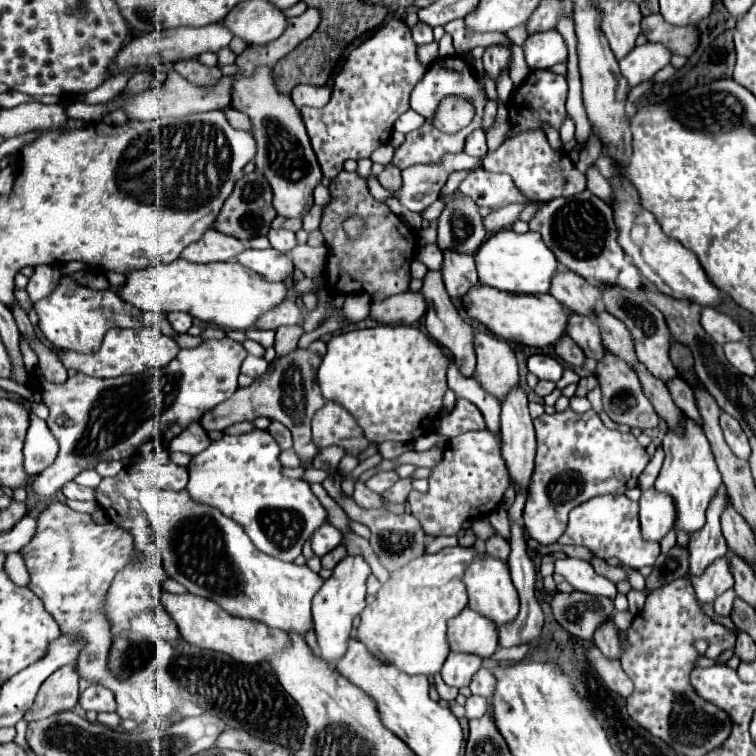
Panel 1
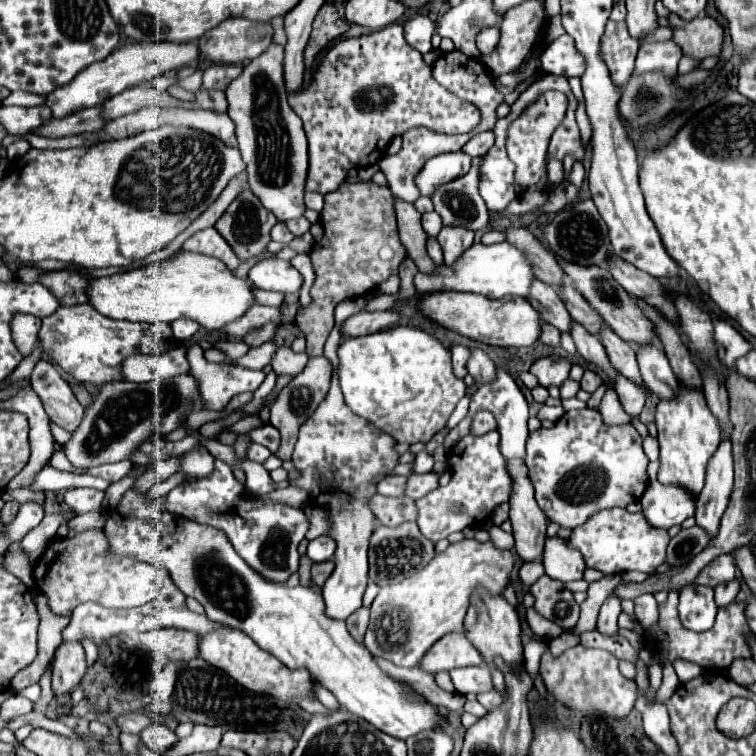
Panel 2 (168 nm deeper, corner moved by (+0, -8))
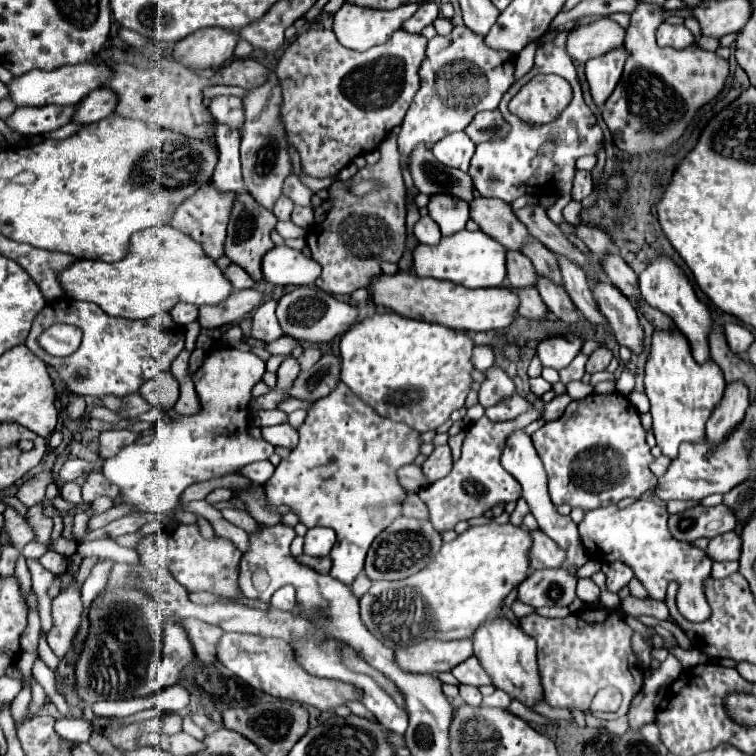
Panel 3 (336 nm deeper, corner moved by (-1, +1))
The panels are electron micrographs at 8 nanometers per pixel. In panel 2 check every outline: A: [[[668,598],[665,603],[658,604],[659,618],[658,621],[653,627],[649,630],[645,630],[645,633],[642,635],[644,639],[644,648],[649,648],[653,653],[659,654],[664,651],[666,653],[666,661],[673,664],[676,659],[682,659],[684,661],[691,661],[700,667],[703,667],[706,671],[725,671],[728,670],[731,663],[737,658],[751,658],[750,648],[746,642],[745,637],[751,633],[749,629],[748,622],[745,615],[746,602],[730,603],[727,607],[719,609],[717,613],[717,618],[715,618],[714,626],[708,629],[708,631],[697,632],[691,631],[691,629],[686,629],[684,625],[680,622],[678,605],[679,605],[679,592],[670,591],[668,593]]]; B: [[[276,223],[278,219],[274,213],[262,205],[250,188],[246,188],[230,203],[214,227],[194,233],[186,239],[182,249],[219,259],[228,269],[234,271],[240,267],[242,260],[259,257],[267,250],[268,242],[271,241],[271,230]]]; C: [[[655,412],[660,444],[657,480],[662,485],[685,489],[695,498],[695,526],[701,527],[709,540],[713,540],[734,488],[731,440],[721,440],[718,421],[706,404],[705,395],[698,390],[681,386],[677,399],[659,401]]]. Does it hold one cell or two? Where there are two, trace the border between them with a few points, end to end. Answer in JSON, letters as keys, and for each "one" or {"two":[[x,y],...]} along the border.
{"A":"one","B":{"two":[[213,227],[227,243],[241,260]]},"C":{"two":[[721,440],[707,462],[705,481],[696,500]]}}

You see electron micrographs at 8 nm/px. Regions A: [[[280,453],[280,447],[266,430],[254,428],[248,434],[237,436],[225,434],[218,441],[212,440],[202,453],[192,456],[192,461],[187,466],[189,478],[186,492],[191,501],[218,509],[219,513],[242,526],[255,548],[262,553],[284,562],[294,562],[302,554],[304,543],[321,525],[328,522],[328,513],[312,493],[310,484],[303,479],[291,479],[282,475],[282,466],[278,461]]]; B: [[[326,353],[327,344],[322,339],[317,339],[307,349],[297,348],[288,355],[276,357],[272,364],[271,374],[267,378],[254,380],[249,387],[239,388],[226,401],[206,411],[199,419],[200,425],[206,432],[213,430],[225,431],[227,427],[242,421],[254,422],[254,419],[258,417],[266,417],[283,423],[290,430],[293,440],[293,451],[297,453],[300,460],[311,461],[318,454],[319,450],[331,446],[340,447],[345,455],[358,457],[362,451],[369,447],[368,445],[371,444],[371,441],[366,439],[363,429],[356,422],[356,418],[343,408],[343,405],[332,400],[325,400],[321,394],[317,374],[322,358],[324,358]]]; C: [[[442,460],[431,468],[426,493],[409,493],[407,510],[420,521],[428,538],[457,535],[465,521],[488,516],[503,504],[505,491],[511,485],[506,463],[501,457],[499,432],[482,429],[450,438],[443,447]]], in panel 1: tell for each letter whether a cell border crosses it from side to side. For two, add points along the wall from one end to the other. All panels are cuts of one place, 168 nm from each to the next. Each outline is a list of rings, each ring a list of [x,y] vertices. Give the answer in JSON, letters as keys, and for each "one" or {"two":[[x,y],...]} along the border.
{"A":"one","B":{"two":[[325,400],[310,421],[311,441],[318,450]]},"C":"one"}

